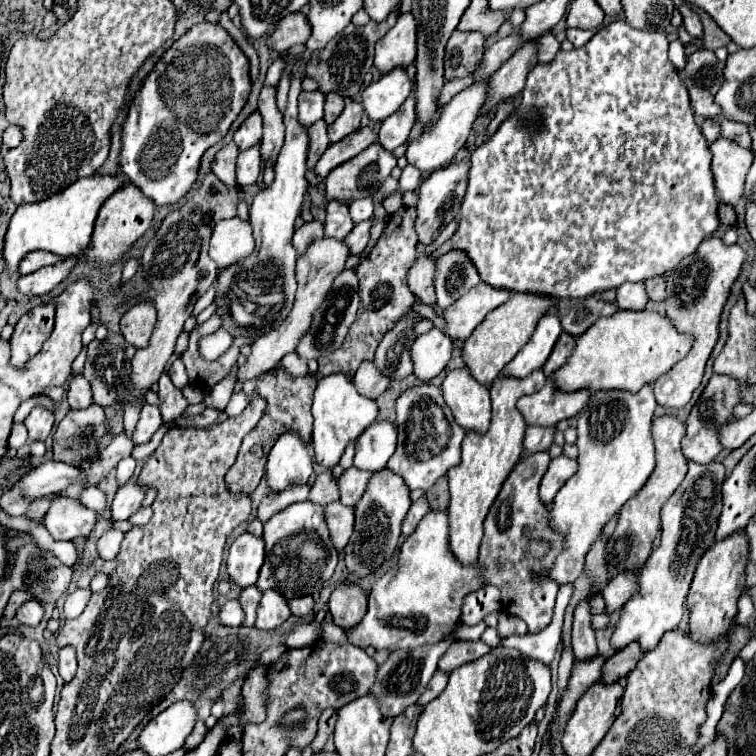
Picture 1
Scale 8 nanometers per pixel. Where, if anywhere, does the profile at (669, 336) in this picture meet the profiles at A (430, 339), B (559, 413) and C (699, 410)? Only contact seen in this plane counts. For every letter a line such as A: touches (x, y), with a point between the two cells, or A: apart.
A: apart
B: touches (567, 392)
C: apart

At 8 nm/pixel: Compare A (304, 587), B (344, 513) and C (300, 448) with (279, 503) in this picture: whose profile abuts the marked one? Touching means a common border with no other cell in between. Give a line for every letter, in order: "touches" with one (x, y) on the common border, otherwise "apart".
A: touches (284, 509)
B: apart
C: touches (289, 486)

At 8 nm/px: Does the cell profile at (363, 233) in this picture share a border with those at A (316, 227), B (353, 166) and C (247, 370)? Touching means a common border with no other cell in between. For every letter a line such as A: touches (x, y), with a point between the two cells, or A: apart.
A: apart
B: apart
C: touches (347, 247)

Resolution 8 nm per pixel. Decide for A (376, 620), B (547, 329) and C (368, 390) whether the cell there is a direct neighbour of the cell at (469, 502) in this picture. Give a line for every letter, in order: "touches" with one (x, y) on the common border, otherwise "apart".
A: touches (449, 546)
B: touches (519, 378)
C: apart

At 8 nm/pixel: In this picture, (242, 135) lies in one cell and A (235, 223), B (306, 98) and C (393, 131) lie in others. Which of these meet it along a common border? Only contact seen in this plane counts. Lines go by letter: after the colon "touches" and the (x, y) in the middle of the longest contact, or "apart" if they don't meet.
A: apart
B: apart
C: apart

